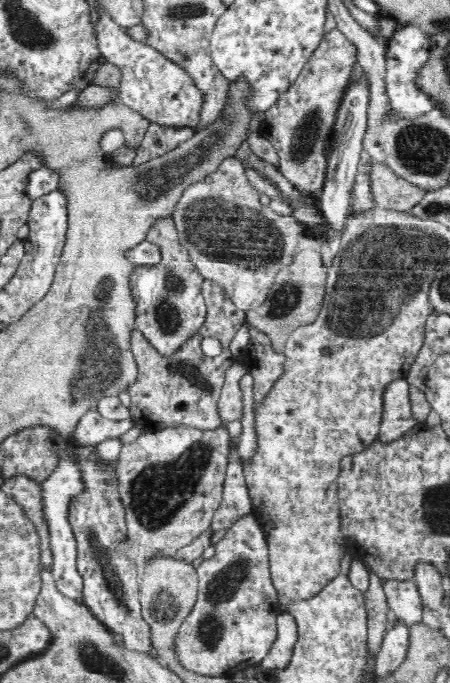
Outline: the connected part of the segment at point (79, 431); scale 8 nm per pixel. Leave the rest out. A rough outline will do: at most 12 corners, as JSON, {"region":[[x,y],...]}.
{"region":[[95,409],[77,422],[78,445],[118,438],[135,424],[131,416],[114,423]]}

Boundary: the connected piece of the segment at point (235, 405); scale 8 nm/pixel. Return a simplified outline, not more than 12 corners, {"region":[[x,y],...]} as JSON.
{"region":[[242,364],[228,368],[217,405],[225,424],[242,420]]}

